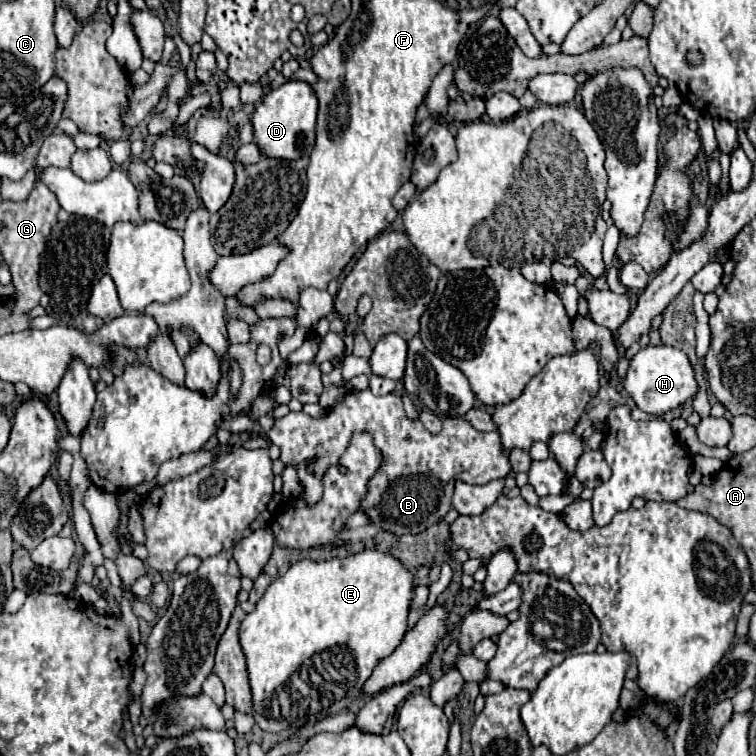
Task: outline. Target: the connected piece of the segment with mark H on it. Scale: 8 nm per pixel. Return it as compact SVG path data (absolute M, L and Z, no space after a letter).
M648 345L646 349L640 349L636 357L630 361L630 369L622 385L628 391L628 395L634 399L638 409L656 417L664 417L672 409L694 399L694 395L698 393L698 381L686 353L682 353L682 349L666 345L658 347Z

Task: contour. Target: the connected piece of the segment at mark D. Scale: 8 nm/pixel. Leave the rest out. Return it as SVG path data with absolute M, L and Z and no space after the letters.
M286 81L272 89L252 113L256 143L268 157L276 159L298 159L308 157L314 147L314 127L318 113L318 97L306 81Z

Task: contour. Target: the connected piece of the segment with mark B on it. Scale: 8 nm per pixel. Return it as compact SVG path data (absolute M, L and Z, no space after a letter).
M352 389L322 417L290 411L288 415L276 419L268 431L248 415L228 421L228 425L232 433L246 429L278 445L282 451L280 461L284 465L298 467L302 461L312 461L306 471L316 475L316 479L322 479L328 467L340 465L340 457L348 449L354 433L368 431L374 439L374 447L382 455L382 465L368 481L368 491L360 503L360 511L366 513L372 525L398 537L408 533L418 535L440 523L452 509L456 481L484 485L510 473L510 463L508 457L502 457L502 443L496 431L482 433L476 431L464 417L446 417L442 431L434 435L420 421L406 417L402 399L394 393L374 395L370 389Z

